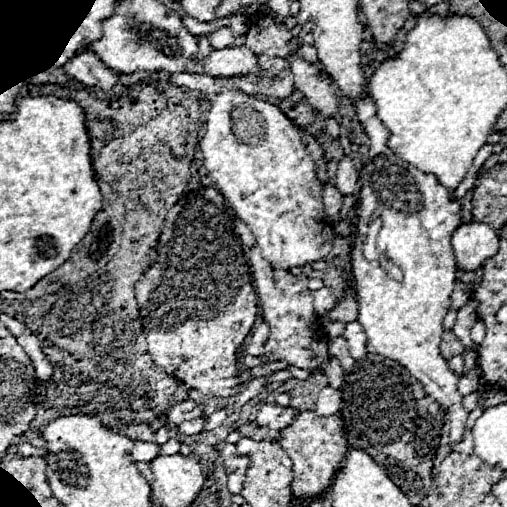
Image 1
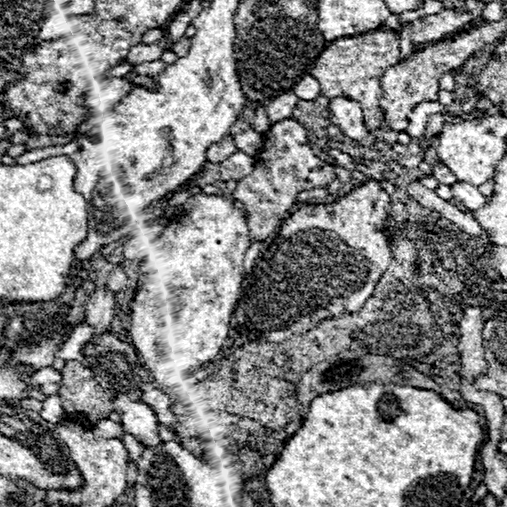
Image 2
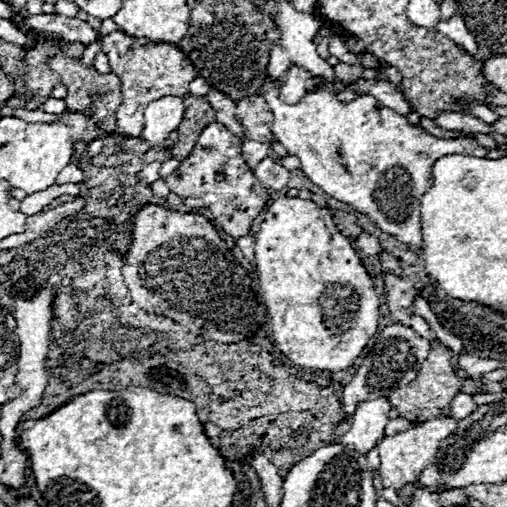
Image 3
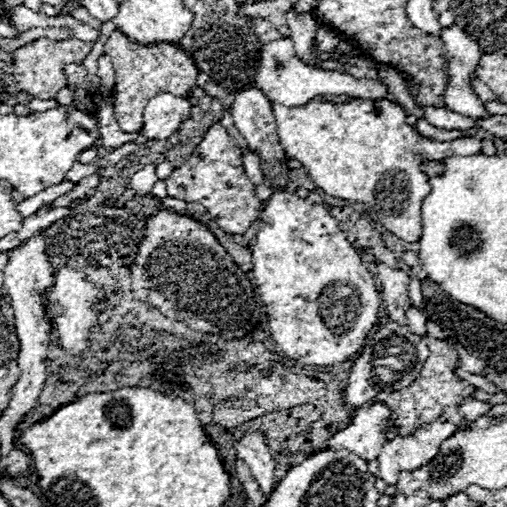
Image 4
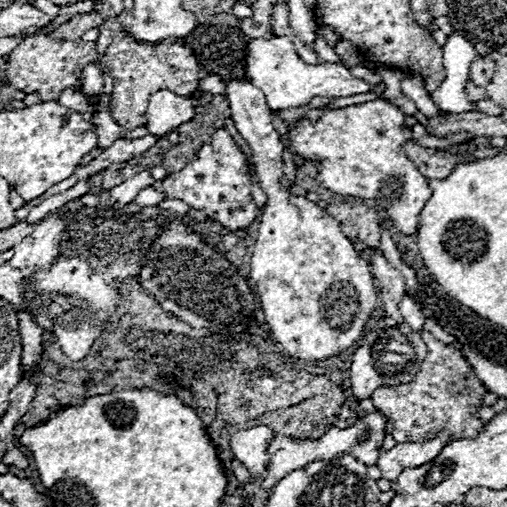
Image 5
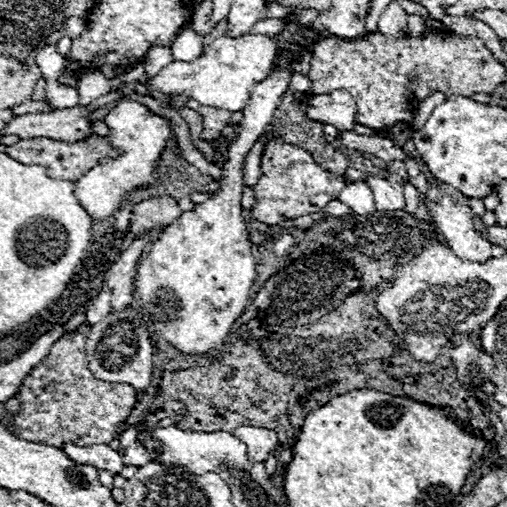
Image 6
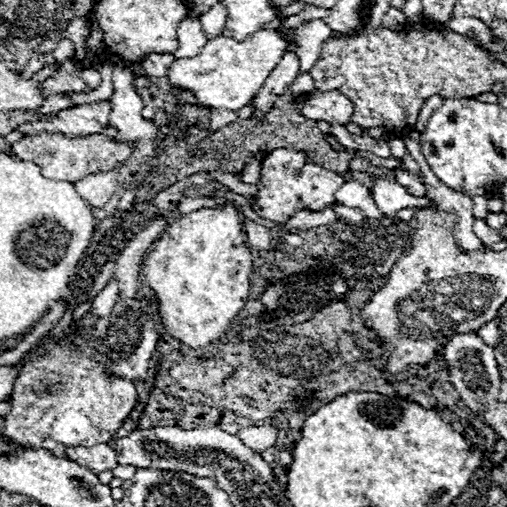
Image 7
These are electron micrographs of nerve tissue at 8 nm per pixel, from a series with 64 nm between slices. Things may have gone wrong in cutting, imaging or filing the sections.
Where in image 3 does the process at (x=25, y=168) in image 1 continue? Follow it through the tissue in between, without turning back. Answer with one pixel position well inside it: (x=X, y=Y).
(x=107, y=463)

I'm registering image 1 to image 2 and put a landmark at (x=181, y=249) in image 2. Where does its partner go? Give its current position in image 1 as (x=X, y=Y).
(x=301, y=202)

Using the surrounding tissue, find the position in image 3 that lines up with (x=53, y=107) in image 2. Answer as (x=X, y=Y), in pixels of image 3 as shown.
(x=455, y=102)

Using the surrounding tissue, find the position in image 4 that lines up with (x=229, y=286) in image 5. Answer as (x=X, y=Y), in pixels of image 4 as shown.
(x=229, y=286)

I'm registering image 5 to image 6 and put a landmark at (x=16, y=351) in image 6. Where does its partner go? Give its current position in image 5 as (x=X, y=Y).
(x=490, y=351)

